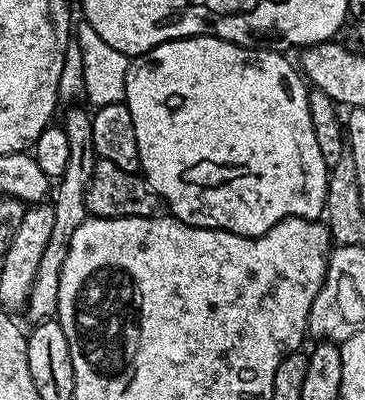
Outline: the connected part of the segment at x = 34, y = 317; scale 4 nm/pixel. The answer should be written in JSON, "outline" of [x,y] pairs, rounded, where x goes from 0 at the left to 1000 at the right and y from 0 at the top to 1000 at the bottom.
{"outline":[[[203,268],[181,295],[164,303],[170,325],[186,338],[186,418],[175,418],[175,438],[156,445],[153,470],[142,483],[148,550],[142,588],[132,598],[132,618],[121,618],[110,660],[99,668],[99,698],[88,698],[88,728],[71,750],[66,790],[82,808],[134,803],[156,785],[164,748],[164,678],[175,678],[175,648],[186,648],[186,618],[197,608],[197,588],[208,588],[219,558],[238,548],[236,470],[252,458],[252,428],[274,398],[252,358],[252,290],[244,280]]]}

